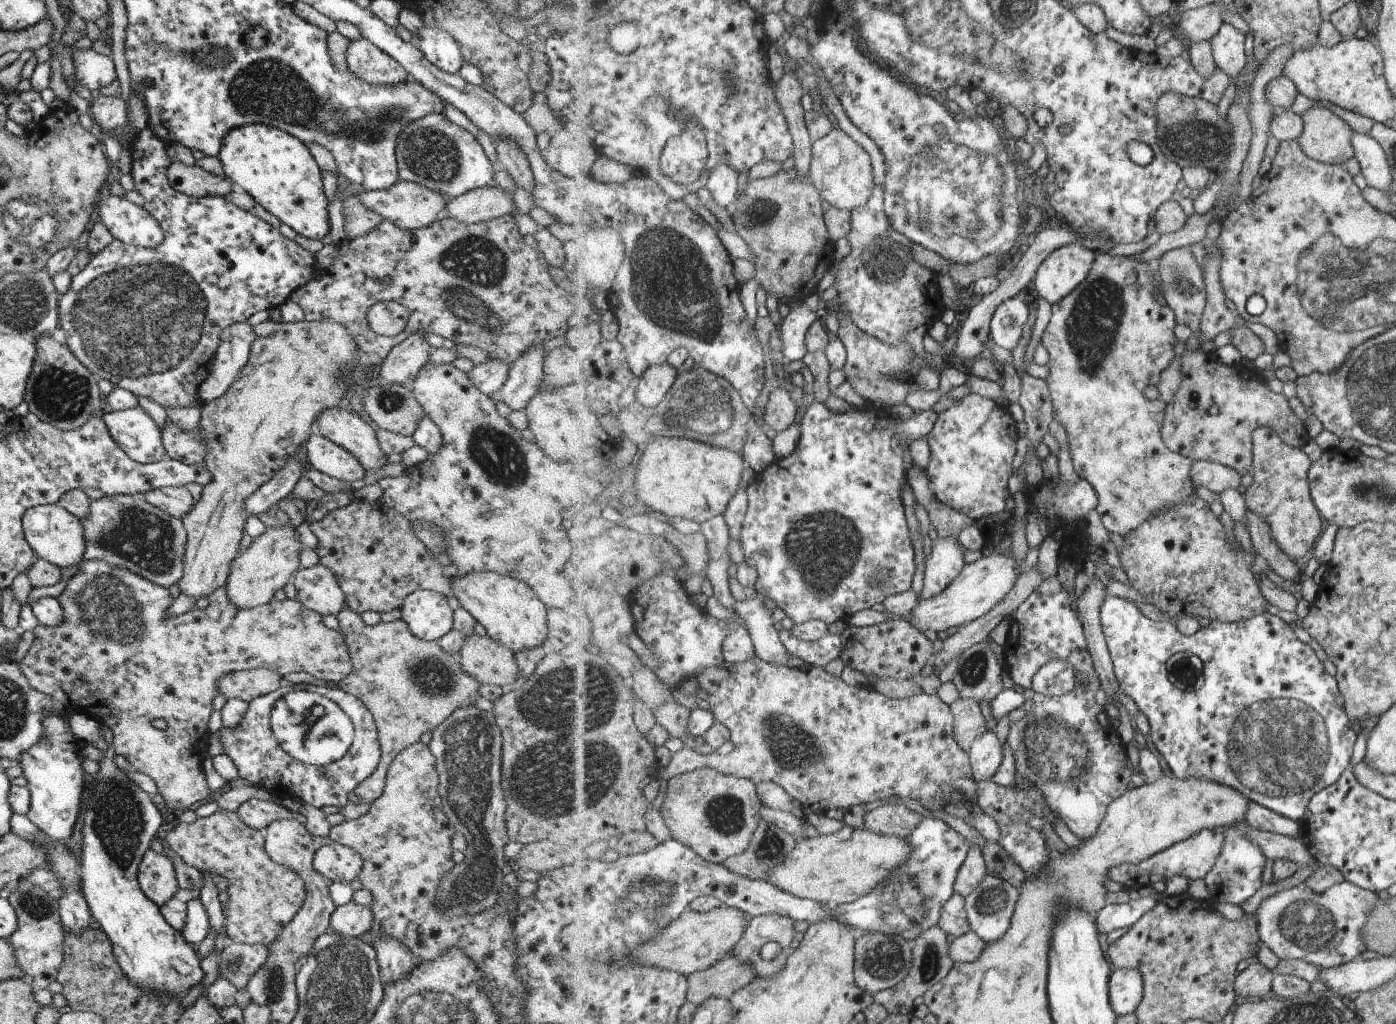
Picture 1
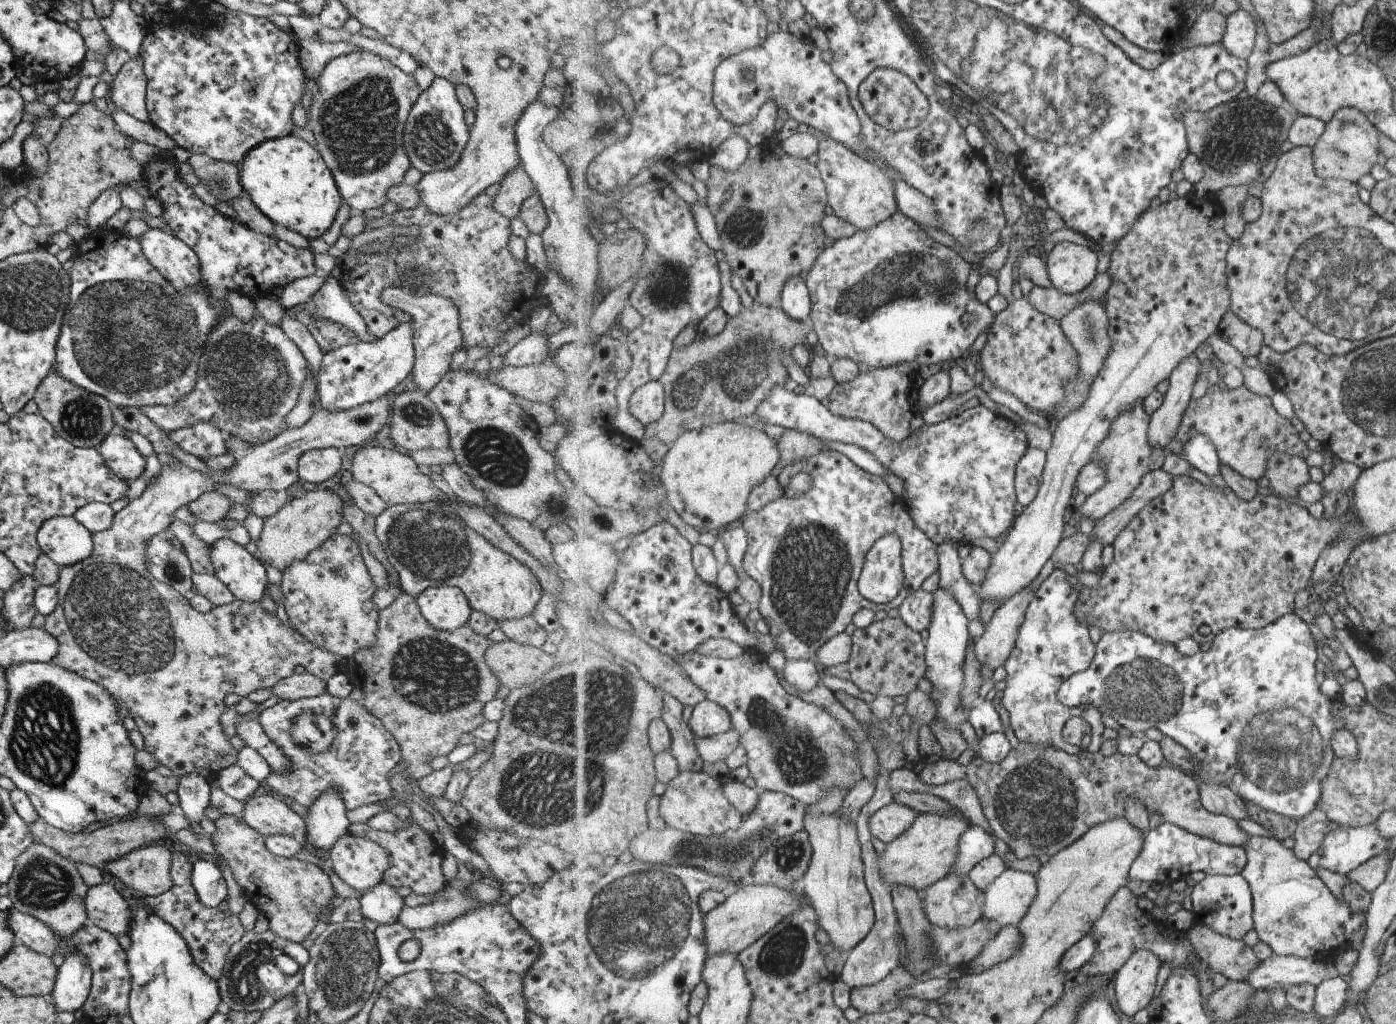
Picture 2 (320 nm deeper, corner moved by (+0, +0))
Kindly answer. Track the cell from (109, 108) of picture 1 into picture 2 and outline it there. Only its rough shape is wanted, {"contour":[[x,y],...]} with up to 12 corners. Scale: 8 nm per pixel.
{"contour":[[141,56],[130,58],[109,84],[111,110],[147,122]]}

